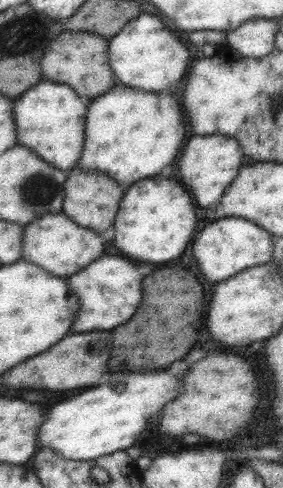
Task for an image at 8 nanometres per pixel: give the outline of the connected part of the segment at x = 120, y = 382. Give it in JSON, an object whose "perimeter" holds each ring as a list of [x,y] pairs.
{"perimeter":[[[128,372],[128,374],[112,374],[112,380],[104,386],[96,386],[92,390],[82,392],[80,396],[60,402],[52,406],[46,412],[46,419],[40,425],[39,442],[40,448],[52,448],[60,456],[68,460],[94,460],[100,456],[112,454],[116,451],[124,451],[133,446],[138,436],[146,430],[150,418],[176,396],[180,386],[180,378],[172,376],[168,372]]]}

